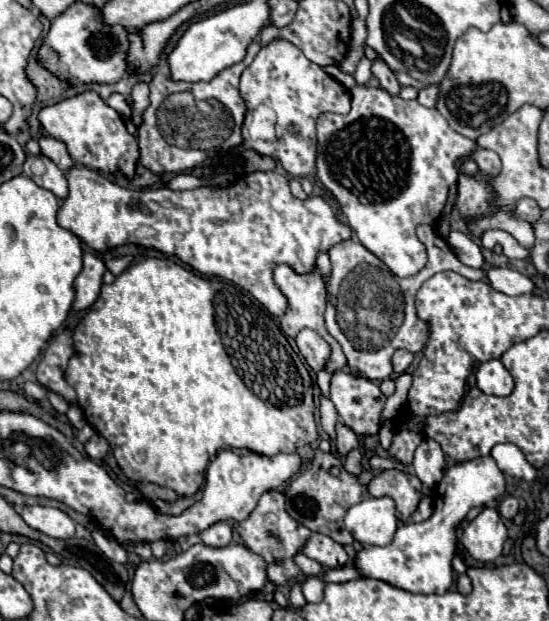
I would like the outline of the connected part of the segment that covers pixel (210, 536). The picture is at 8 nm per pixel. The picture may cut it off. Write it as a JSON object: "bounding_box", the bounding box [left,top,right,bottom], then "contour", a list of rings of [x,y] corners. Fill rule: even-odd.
{"bounding_box":[201,522,231,548],"contour":[[[217,522],[211,528],[203,530],[201,532],[201,540],[207,546],[213,546],[213,548],[229,546],[231,544],[231,526],[229,526],[229,522]]]}

